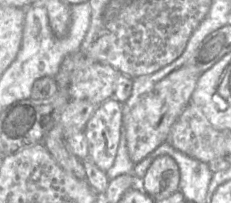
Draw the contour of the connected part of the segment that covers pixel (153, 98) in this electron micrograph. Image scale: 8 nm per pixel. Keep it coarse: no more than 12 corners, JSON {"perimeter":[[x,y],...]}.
{"perimeter":[[183,65],[123,115],[128,154],[166,142],[200,75]]}

